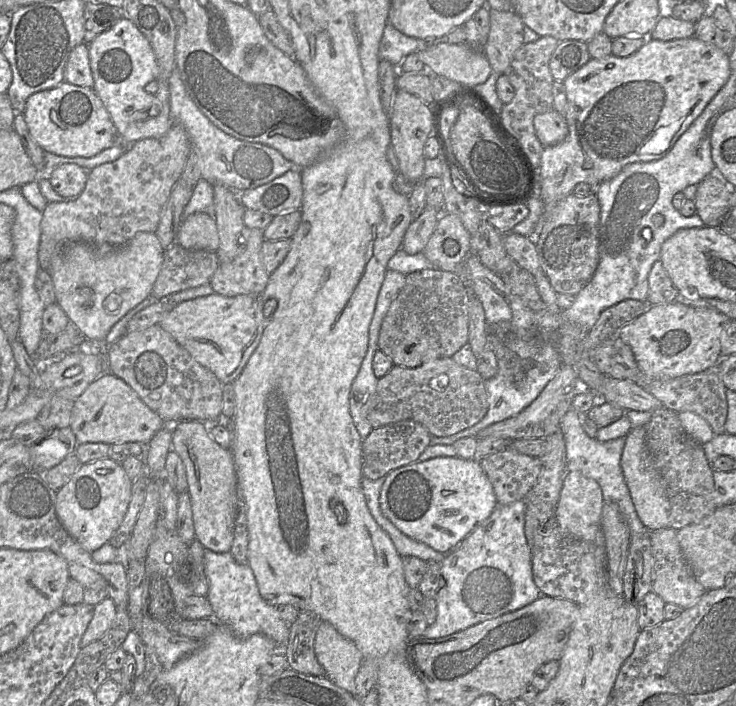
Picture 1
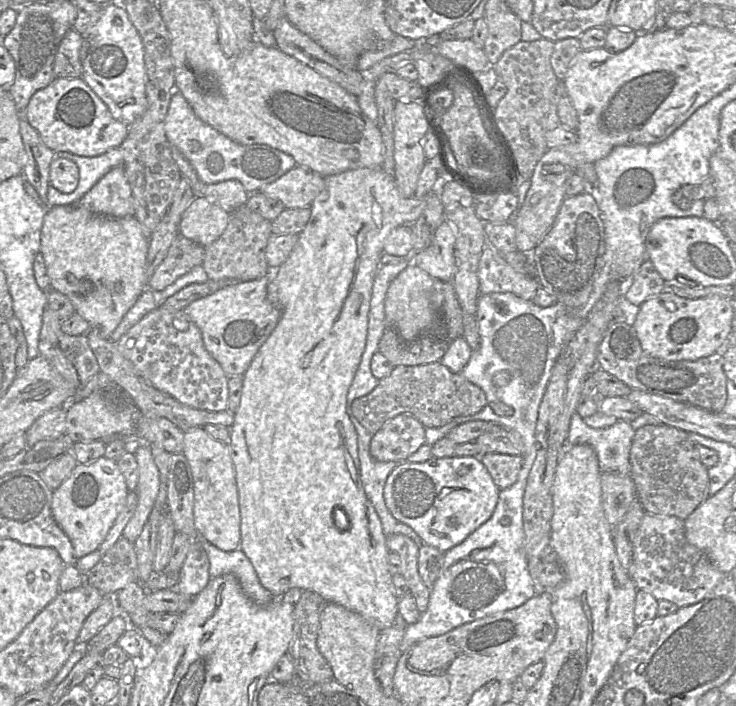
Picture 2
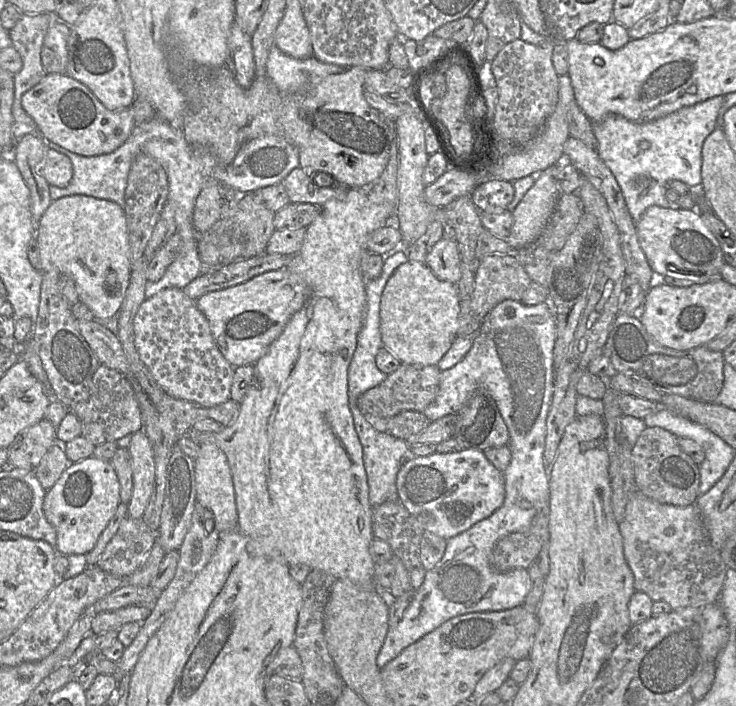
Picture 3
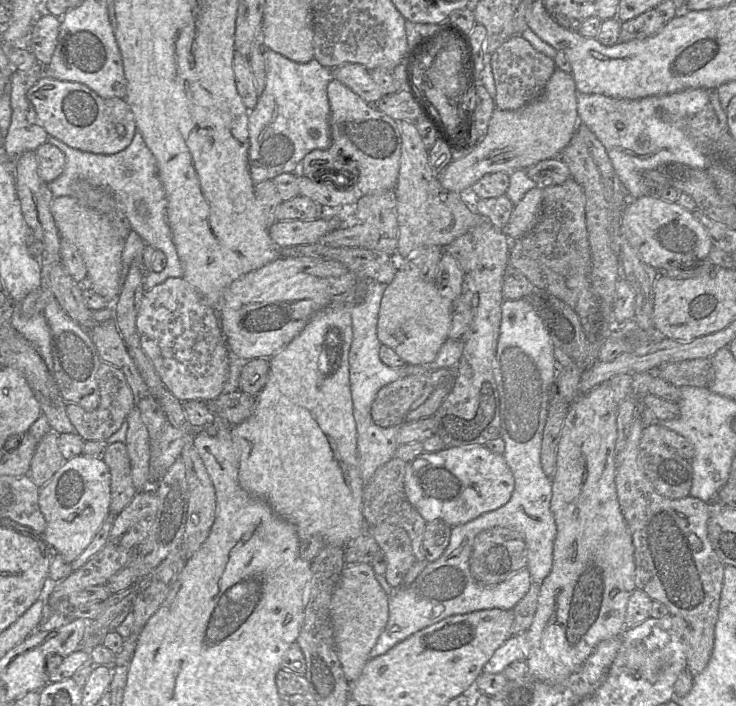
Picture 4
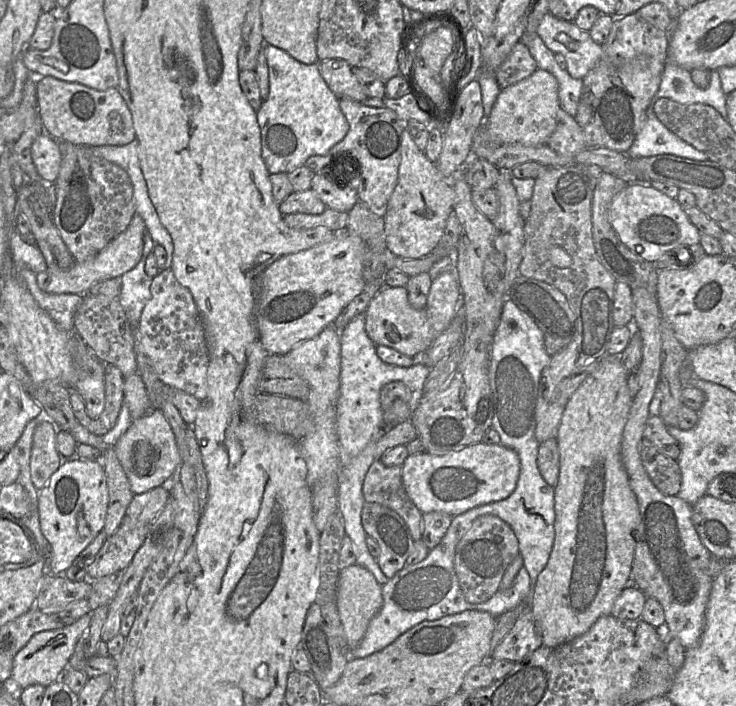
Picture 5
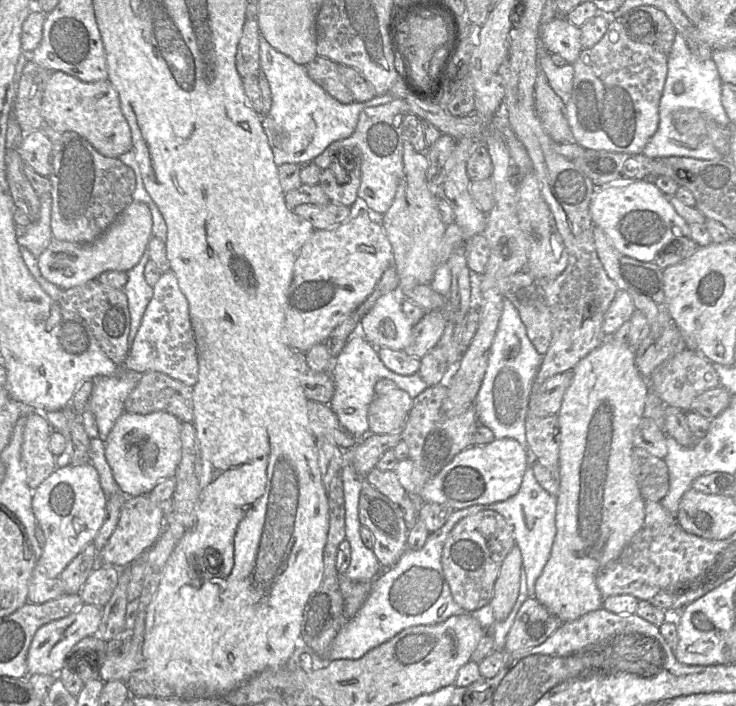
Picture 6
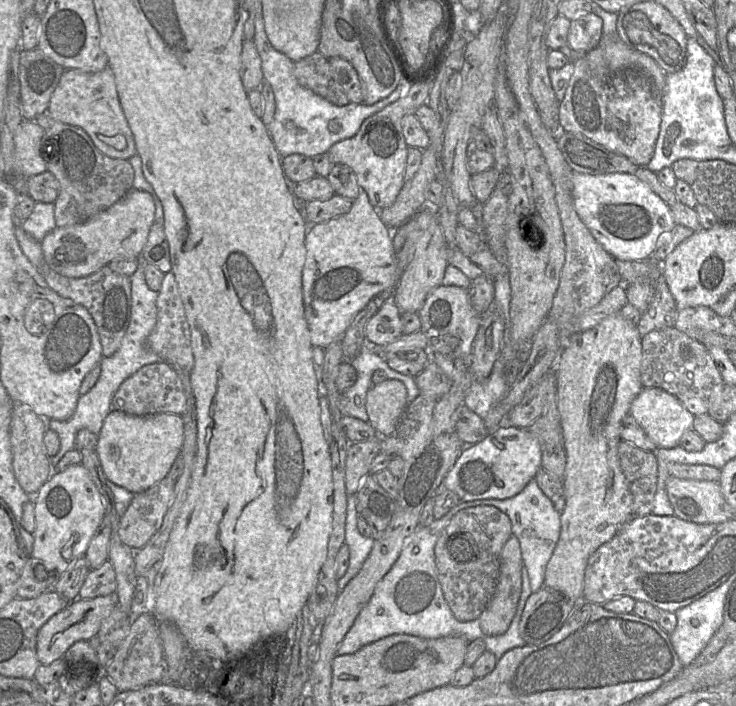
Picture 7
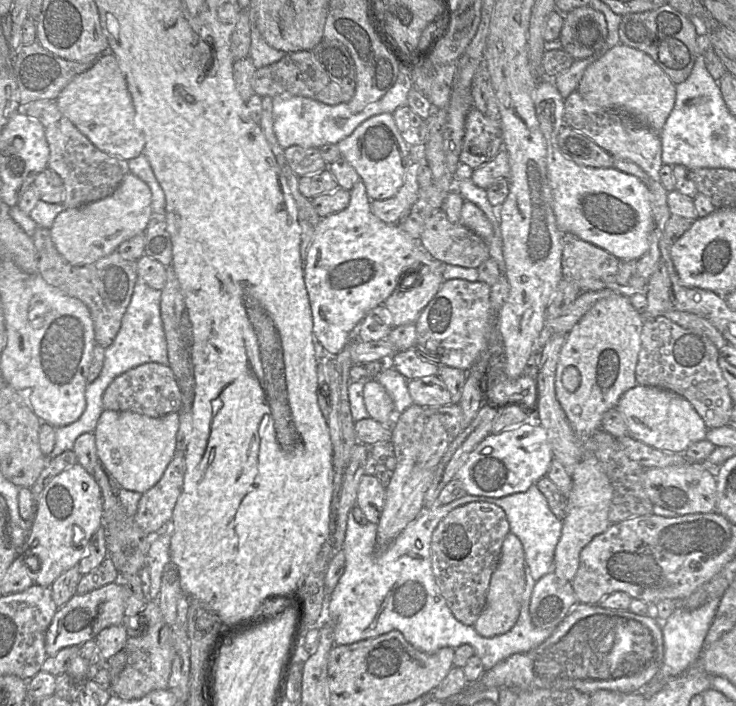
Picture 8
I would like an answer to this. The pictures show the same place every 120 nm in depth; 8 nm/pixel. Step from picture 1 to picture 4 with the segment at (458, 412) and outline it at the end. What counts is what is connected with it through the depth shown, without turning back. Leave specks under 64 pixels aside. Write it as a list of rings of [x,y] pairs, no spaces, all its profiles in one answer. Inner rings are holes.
[[[412,374],[382,387],[372,403],[371,417],[381,427],[398,426],[411,405],[422,395],[427,374]]]

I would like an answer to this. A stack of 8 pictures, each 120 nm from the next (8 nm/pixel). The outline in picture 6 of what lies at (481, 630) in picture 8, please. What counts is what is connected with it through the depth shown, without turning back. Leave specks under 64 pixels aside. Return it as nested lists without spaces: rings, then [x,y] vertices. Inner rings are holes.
[[[514,545],[502,563],[490,602],[496,621],[505,620],[515,605],[519,595],[521,569],[521,551]]]

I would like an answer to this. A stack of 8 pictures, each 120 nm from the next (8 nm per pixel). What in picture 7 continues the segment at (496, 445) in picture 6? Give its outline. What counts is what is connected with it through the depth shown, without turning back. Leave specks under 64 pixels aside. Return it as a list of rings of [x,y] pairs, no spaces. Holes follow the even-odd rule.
[[[502,425],[481,442],[466,445],[442,483],[442,490],[458,495],[461,502],[480,499],[508,499],[519,494],[542,469],[538,439],[527,428]]]

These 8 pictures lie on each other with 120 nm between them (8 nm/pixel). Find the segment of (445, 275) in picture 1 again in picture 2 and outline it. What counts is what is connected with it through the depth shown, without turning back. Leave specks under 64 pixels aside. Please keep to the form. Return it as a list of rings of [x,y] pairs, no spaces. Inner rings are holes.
[[[437,281],[435,289],[443,294],[443,303],[439,309],[434,325],[421,337],[406,341],[402,339],[395,330],[387,328],[379,342],[378,351],[380,351],[393,366],[415,366],[439,362],[446,354],[450,344],[464,333],[462,309],[456,295],[452,281]]]

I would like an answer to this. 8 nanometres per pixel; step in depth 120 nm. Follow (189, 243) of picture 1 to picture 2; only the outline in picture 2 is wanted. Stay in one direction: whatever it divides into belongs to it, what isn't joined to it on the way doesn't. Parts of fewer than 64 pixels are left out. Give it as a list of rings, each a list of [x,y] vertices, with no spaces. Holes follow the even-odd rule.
[[[195,197],[185,209],[179,233],[201,246],[217,240],[227,227],[229,214],[205,197]]]

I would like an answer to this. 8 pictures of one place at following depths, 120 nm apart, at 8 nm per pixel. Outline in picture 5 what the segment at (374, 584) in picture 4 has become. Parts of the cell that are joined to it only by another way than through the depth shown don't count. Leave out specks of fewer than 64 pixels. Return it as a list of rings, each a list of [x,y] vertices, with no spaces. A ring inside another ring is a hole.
[[[353,564],[340,570],[336,604],[343,626],[348,649],[356,647],[363,639],[371,619],[380,611],[383,604],[382,585],[366,568]]]

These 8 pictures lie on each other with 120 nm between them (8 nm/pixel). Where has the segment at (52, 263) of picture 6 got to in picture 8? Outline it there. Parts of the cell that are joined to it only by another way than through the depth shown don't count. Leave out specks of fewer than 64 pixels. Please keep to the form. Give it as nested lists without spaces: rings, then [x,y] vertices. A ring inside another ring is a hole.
[[[129,172],[110,196],[76,208],[64,208],[55,218],[50,235],[58,253],[68,263],[84,266],[116,251],[122,242],[144,233],[151,214],[148,186]]]

